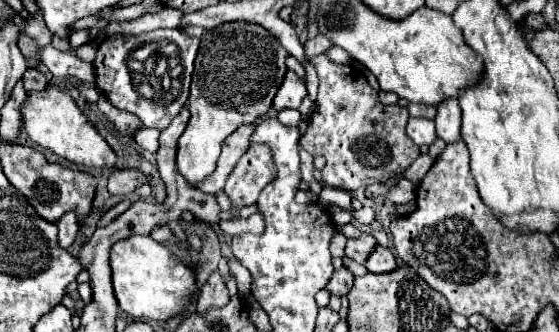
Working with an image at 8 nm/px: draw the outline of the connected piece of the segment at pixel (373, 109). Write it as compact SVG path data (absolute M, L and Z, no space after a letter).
M324 54L310 62L318 70L320 90L306 134L300 138L300 146L314 158L326 158L326 166L322 170L324 184L354 192L404 174L404 170L420 154L418 146L406 134L408 110L398 104L384 106L366 76L350 64L330 62Z

